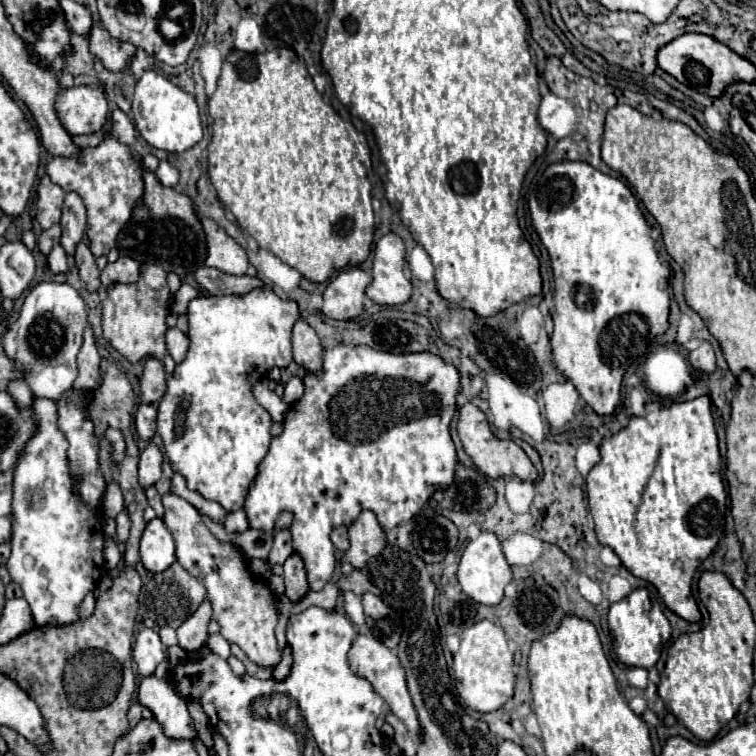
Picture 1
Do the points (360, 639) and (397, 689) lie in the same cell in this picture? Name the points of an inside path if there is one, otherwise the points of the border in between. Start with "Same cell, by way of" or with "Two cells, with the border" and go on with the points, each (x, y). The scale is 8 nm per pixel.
Same cell, by way of (395, 665)

